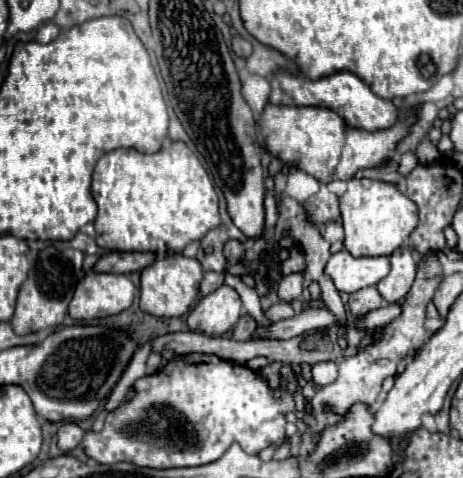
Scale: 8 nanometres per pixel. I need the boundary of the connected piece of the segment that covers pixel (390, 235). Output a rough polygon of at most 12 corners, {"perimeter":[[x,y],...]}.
{"perimeter":[[349,179],[339,199],[345,249],[391,255],[417,227],[393,183]]}

